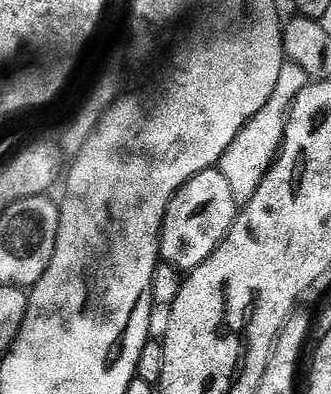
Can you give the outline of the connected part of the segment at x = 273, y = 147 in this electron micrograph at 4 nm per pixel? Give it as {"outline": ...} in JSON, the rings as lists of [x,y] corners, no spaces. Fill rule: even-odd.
{"outline":[[[289,61],[283,62],[280,69],[280,77],[276,81],[276,89],[272,89],[272,97],[268,97],[268,105],[240,129],[236,141],[228,145],[228,149],[222,155],[220,169],[228,181],[234,194],[235,204],[245,205],[252,201],[252,197],[260,189],[260,181],[264,179],[270,166],[278,158],[282,149],[282,138],[286,132],[286,121],[290,114],[290,108],[294,106],[294,99],[308,85],[308,76],[300,65]]]}

